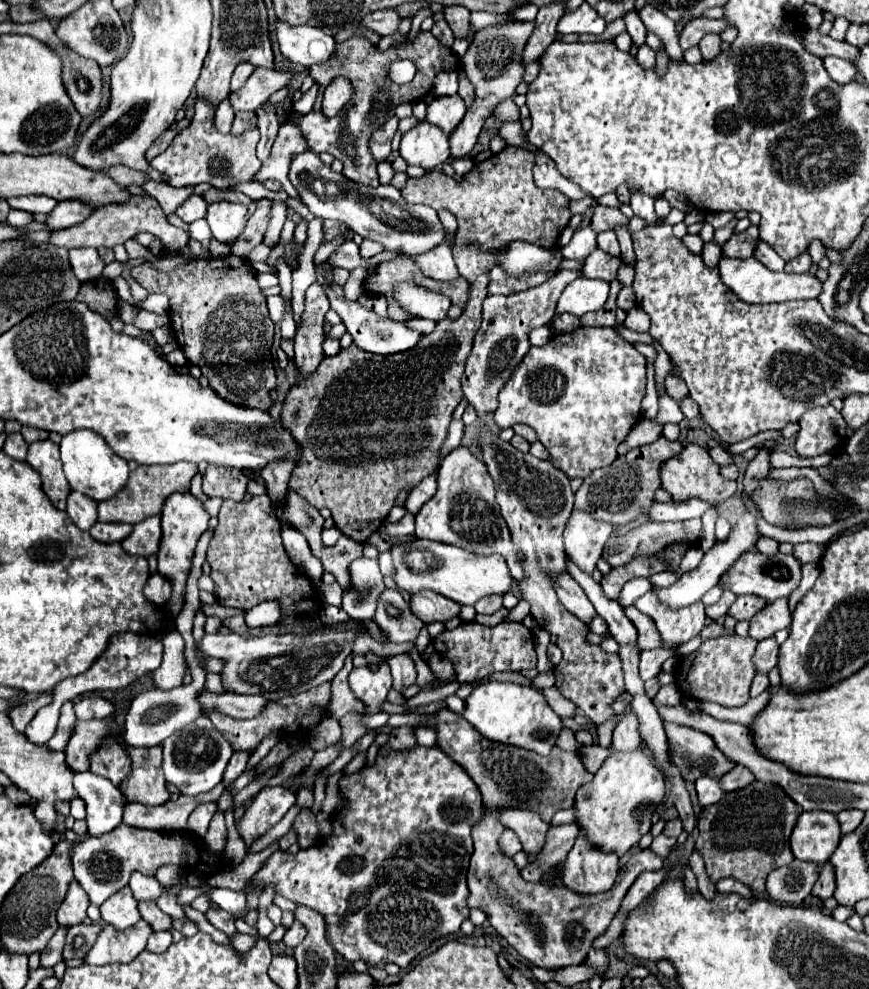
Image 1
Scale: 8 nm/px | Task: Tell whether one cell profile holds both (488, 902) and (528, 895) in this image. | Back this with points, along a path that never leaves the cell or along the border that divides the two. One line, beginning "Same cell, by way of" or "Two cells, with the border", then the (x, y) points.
Same cell, by way of (508, 901)

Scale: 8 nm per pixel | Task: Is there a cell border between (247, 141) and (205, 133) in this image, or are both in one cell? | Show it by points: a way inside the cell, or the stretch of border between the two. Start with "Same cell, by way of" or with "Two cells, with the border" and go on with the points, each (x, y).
Same cell, by way of (225, 144)

